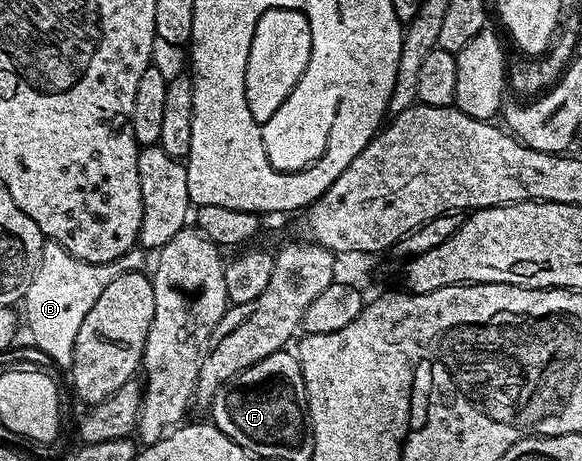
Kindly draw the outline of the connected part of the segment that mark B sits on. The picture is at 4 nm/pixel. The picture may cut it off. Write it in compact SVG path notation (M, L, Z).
M46 240L39 267L23 298L23 325L29 328L34 347L46 353L55 364L72 366L75 335L79 335L79 327L83 327L83 319L87 319L87 311L95 307L95 299L103 295L107 283L119 279L119 275L124 273L148 274L156 269L160 258L160 252L134 247L111 263L83 263L83 259L75 259L75 255L69 254L59 243Z

